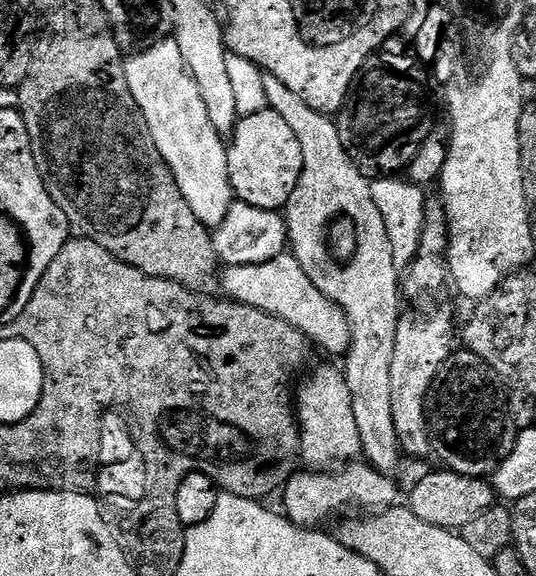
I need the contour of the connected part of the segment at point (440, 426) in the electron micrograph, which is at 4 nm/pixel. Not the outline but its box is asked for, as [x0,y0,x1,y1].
[424,348,518,478]

